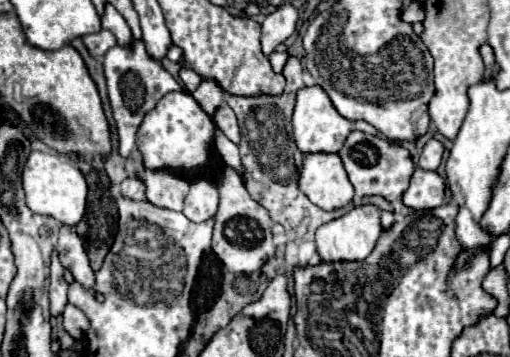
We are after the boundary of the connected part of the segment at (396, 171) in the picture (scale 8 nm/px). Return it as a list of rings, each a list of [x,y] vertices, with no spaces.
[[[352,130],[350,136],[344,142],[344,148],[338,152],[344,168],[348,172],[348,178],[356,190],[356,196],[368,196],[368,194],[382,194],[386,200],[396,200],[406,192],[406,186],[410,182],[410,176],[414,172],[412,158],[406,148],[392,144],[380,136],[364,134],[360,130]]]

